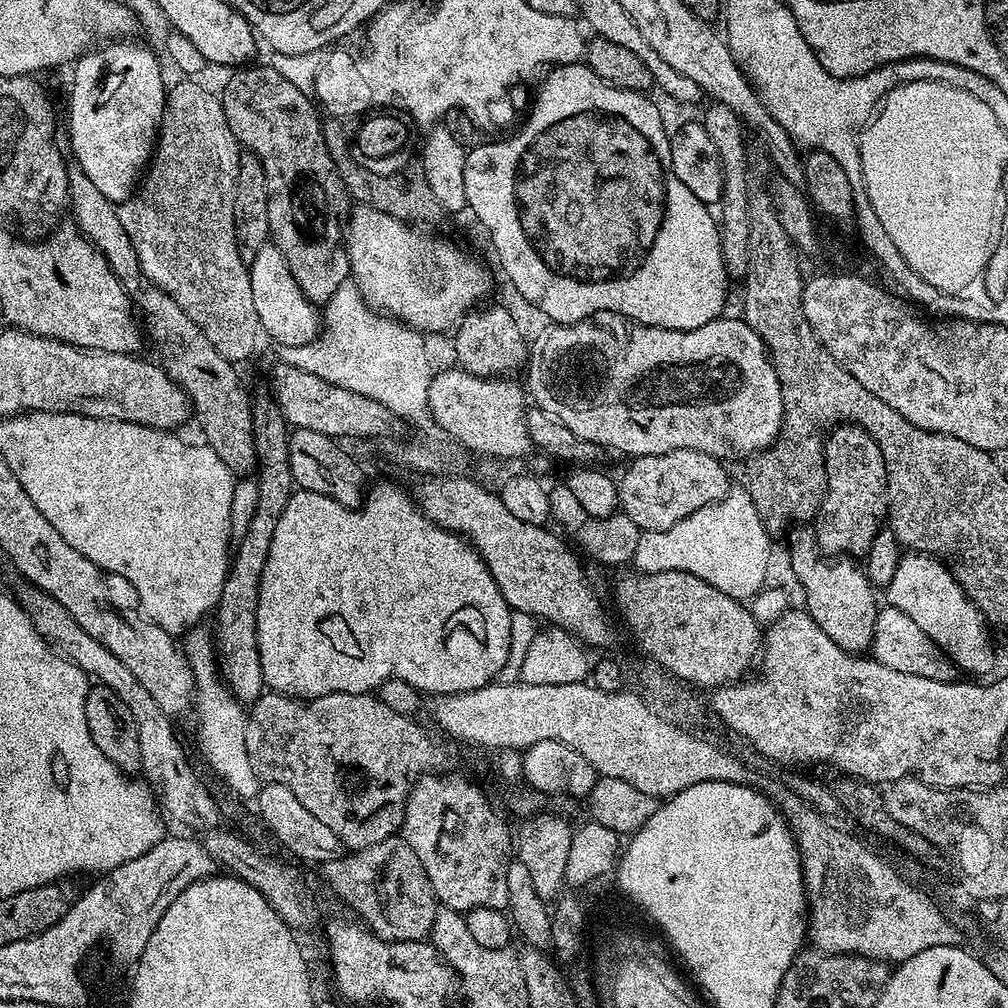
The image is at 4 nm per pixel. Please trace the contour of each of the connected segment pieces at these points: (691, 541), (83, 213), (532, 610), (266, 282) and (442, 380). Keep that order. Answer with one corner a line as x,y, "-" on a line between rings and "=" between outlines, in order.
733,487
728,495
713,504
694,510
682,522
670,526
670,530
644,532
638,542
635,567
641,573
678,570
710,582
722,594
741,602
752,597
765,587
768,563
772,560
772,540
769,529
760,520
758,510
752,507
747,487
=
79,166
69,167
68,170
67,203
72,204
72,216
76,219
73,220
75,227
79,228
96,245
97,250
104,255
106,262
114,270
116,277
122,281
125,289
133,290
132,288
138,287
140,280
142,281
138,254
134,250
126,230
122,230
122,222
116,213
117,205
98,191
98,186
94,186
94,182
90,182
90,178
86,178
86,174
=
420,474
410,487
416,505
440,528
463,536
475,548
477,554
486,562
490,574
496,579
498,590
502,590
502,598
506,598
513,612
525,612
536,617
537,621
547,622
557,628
565,628
585,645
604,644
608,640
608,620
600,609
600,600
592,593
588,580
584,577
584,568
580,560
551,532
551,527
543,524
522,522
522,518
514,518
510,510
500,500
495,491
483,488
466,476
444,476
445,474
=
271,242
264,244
248,269
250,290
254,290
254,310
258,310
263,335
277,345
302,346
316,339
322,331
322,316
317,305
307,300
290,272
283,253
=
459,366
437,371
428,391
428,416
446,435
484,456
516,460
534,445
526,430
526,392
512,378
475,376

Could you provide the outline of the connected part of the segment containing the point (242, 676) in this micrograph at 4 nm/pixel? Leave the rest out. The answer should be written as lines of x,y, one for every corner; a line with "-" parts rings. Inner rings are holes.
271,394
255,397
252,400
252,437
256,446
258,469
254,479
258,486
258,507
250,522
246,538
238,542
237,550
231,557
228,576
222,586
220,600
214,609
216,628
214,639
219,667
223,679
233,697
241,704
251,705
265,691
262,674
262,658
258,654
258,594
262,582
262,570
266,570
266,554
270,554
270,538
274,538
274,526
286,510
294,491
294,481
288,457
288,438
290,425
284,419
282,410
276,405
276,397

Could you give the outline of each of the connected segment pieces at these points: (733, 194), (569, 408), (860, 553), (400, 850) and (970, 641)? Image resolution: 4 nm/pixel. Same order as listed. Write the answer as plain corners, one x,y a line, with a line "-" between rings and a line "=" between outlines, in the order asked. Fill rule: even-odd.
717,102
709,103
709,105
709,108
704,112
704,117
702,117
702,123
706,134
710,134
724,167
724,193
720,195
718,205
720,245
729,277
741,276
741,278
744,278
749,275
752,262
752,247
750,246
752,219
748,213
750,195
750,187
748,188
748,152
744,149
746,128
729,106
=
596,312
573,324
557,324
548,329
530,344
530,353
526,366
528,372
527,391
534,399
535,407
550,410
554,418
562,418
570,430
574,430
576,439
589,440
591,444
601,449
613,448
616,452
625,452
628,458
638,456
653,456
666,454
670,450
702,450
710,454
715,460
729,462
735,456
755,457
761,452
767,452
774,441
780,439
780,427
784,424
784,403
782,402
782,386
778,382
776,367
768,357
768,349
764,347
762,339
756,331
742,318
736,320
711,320
706,326
698,326
694,330
674,330
673,328
659,328
649,324
640,324
617,312
=
843,423
827,433
824,441
824,469
828,475
828,485
814,521
816,546
829,558
867,557
870,542
874,542
874,538
880,533
888,514
888,475
882,450
866,429
856,424
=
395,835
369,848
352,850
344,855
323,861
324,880
328,883
329,890
353,912
349,913
369,932
378,938
394,942
424,940
431,933
432,923
438,911
438,901
430,886
430,878
426,878
426,870
422,870
422,862
418,862
418,854
410,850
406,841
=
917,552
903,555
893,578
885,585
885,603
889,607
902,610
908,618
913,619
914,624
927,634
959,669
961,667
964,671
976,675
973,676
976,678
991,677
995,673
996,658
990,644
990,628
984,613
969,599
953,572
951,574
936,558

